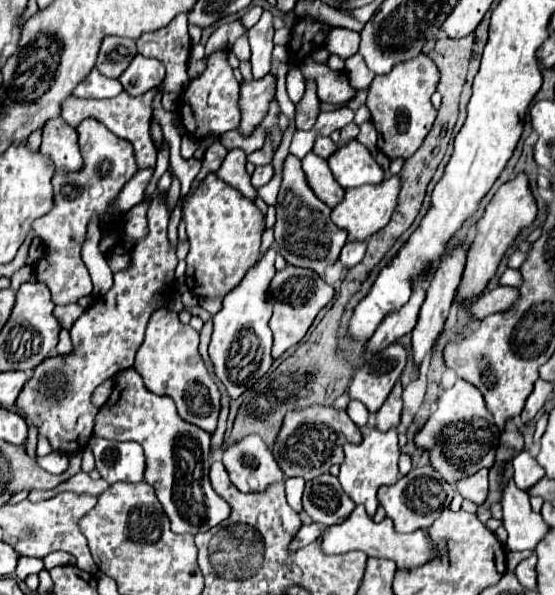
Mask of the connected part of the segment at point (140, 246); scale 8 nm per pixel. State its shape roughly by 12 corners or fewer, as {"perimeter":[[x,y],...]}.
{"perimeter":[[166,196],[128,270],[72,326],[16,408],[52,450],[92,438],[92,392],[134,364],[178,264]]}

